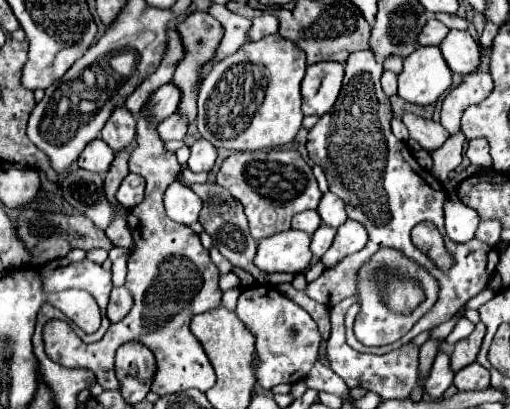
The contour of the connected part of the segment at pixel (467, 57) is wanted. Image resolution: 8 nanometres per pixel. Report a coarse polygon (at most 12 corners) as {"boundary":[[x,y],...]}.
{"boundary":[[452,29],[440,43],[446,65],[458,75],[476,71],[480,45]]}

